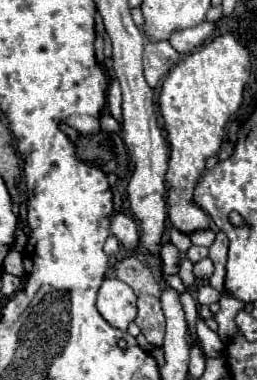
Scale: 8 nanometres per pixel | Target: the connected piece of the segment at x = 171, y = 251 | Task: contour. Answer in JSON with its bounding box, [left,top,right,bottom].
[161,245,179,273]

